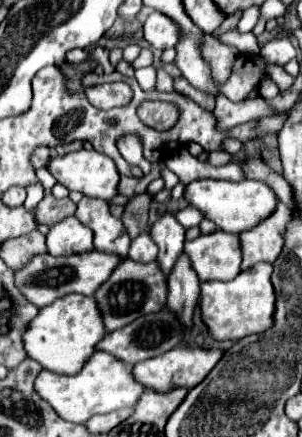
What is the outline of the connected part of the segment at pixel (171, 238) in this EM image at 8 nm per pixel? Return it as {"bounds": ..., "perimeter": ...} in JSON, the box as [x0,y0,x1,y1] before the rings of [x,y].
{"bounds":[149,213,185,277],"perimeter":[[[167,213],[151,225],[149,235],[155,241],[155,245],[159,247],[157,263],[159,263],[161,271],[165,273],[165,277],[169,277],[169,273],[173,271],[173,267],[183,251],[185,229],[175,221],[175,217],[171,213]]]}

